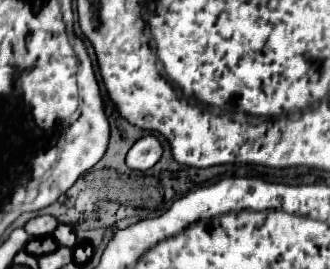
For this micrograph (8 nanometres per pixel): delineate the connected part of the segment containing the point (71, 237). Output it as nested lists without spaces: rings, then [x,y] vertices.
[[[60,224],[56,230],[54,230],[54,240],[60,244],[60,246],[68,246],[68,248],[74,248],[78,242],[76,242],[76,234],[74,234],[74,228],[72,226],[66,226],[66,224]]]

